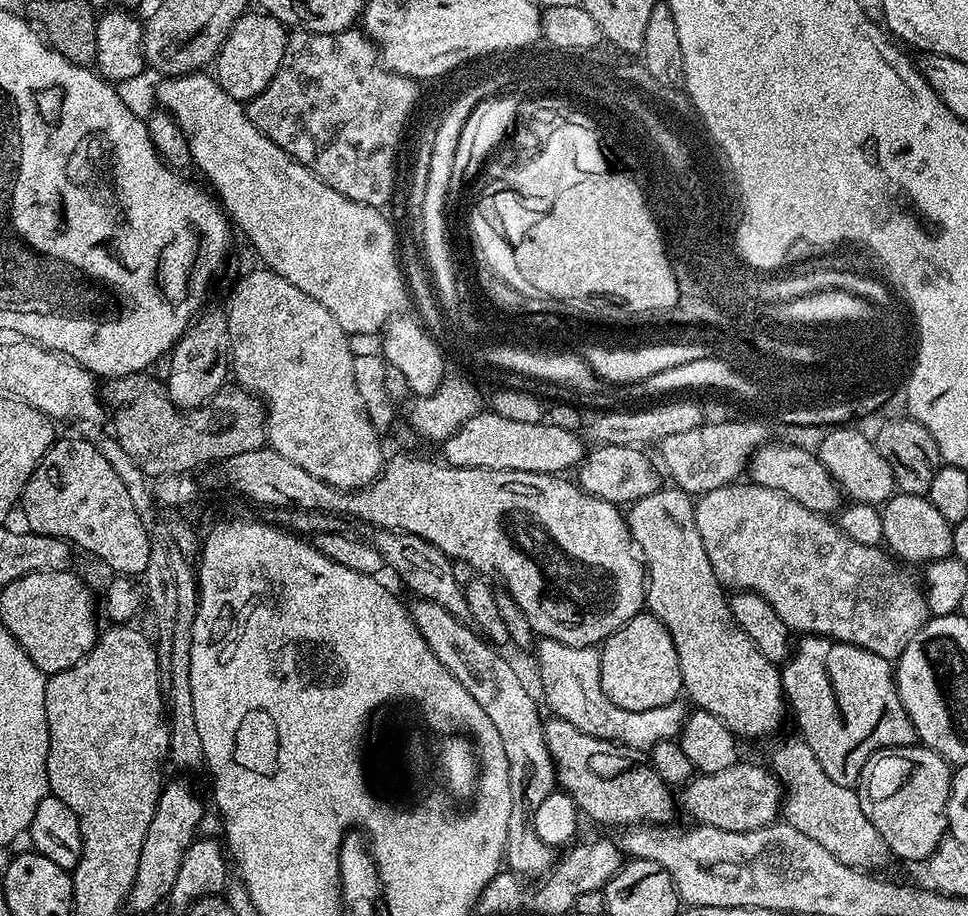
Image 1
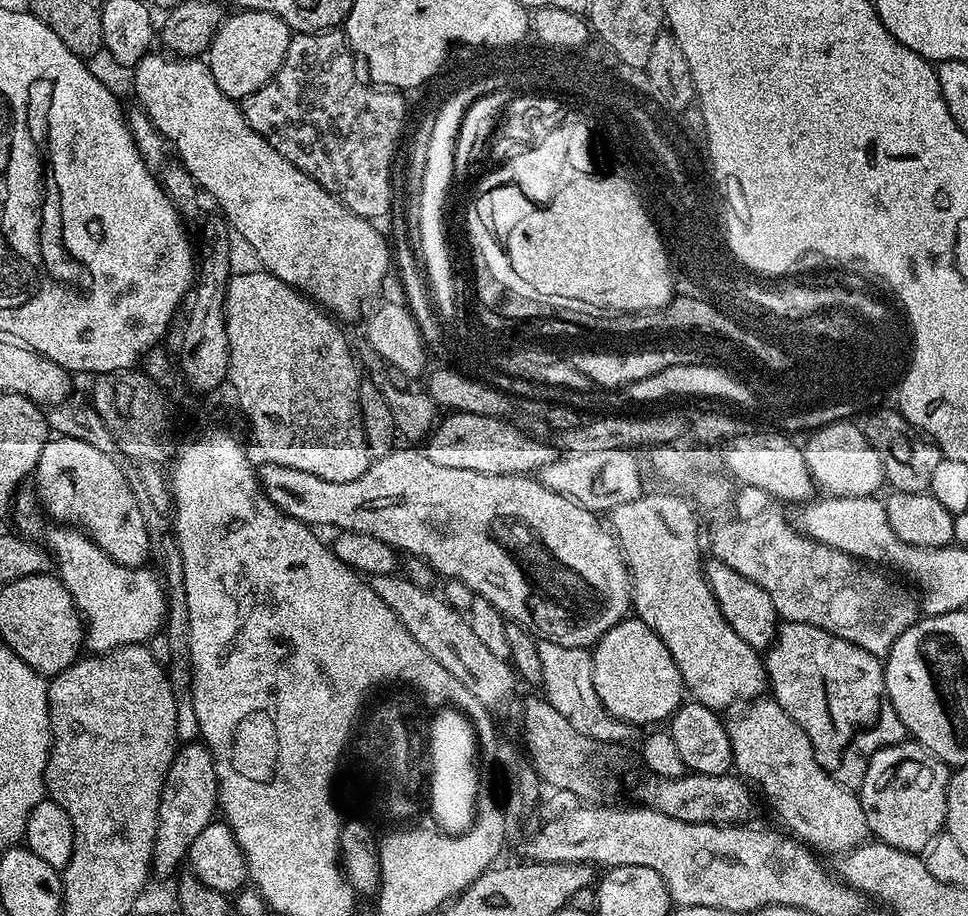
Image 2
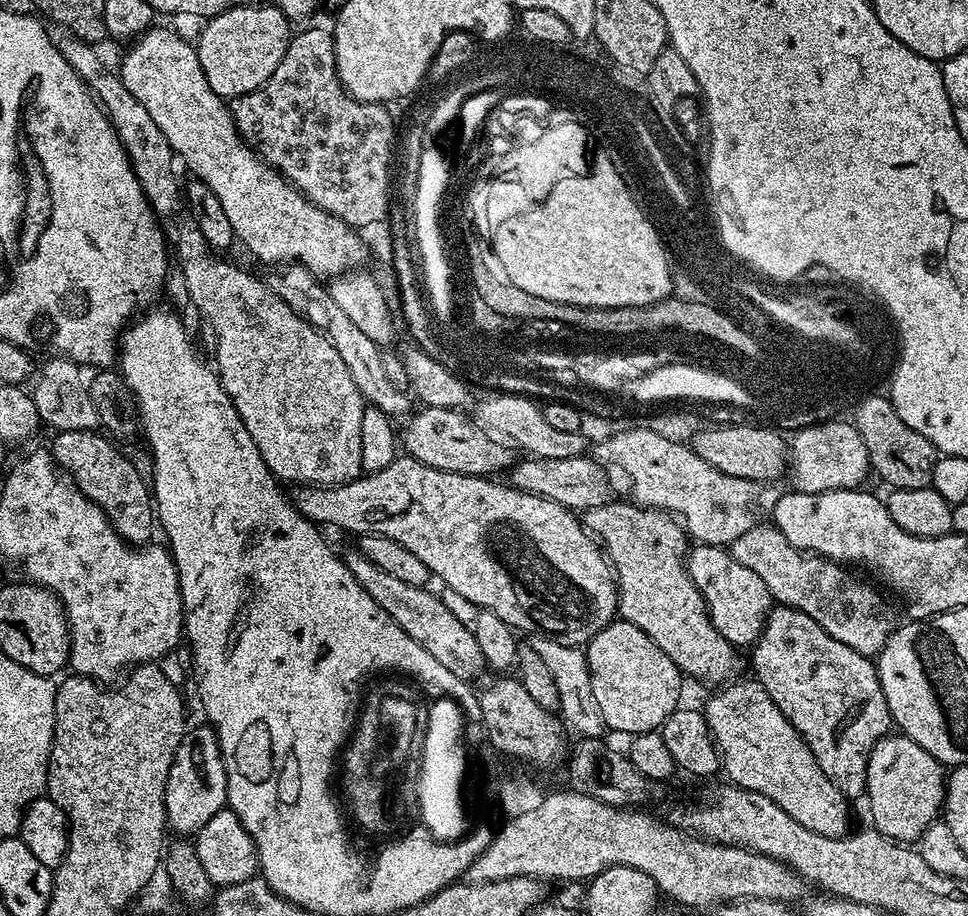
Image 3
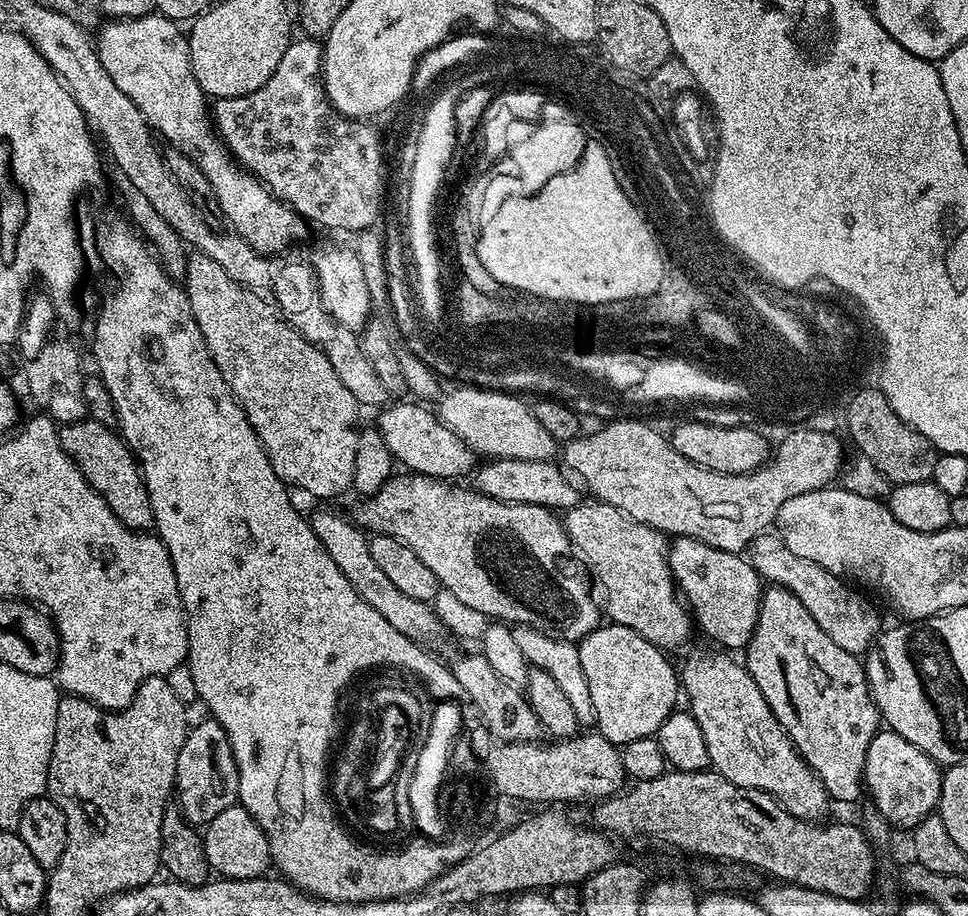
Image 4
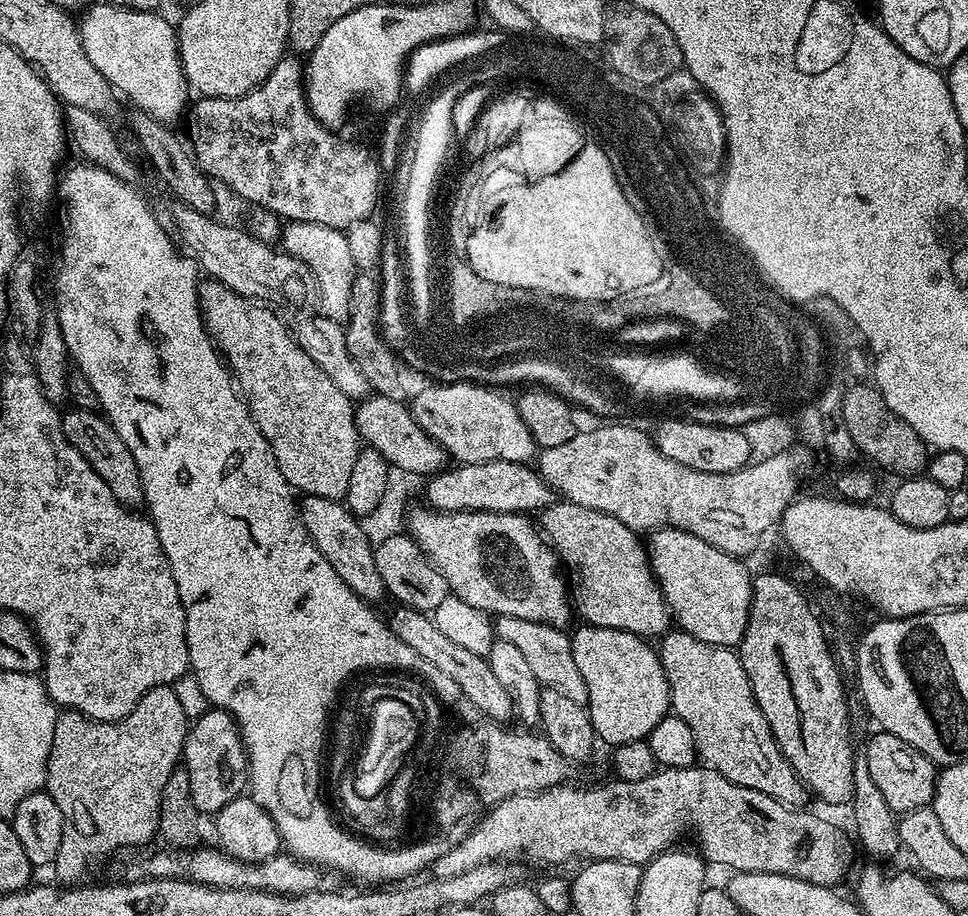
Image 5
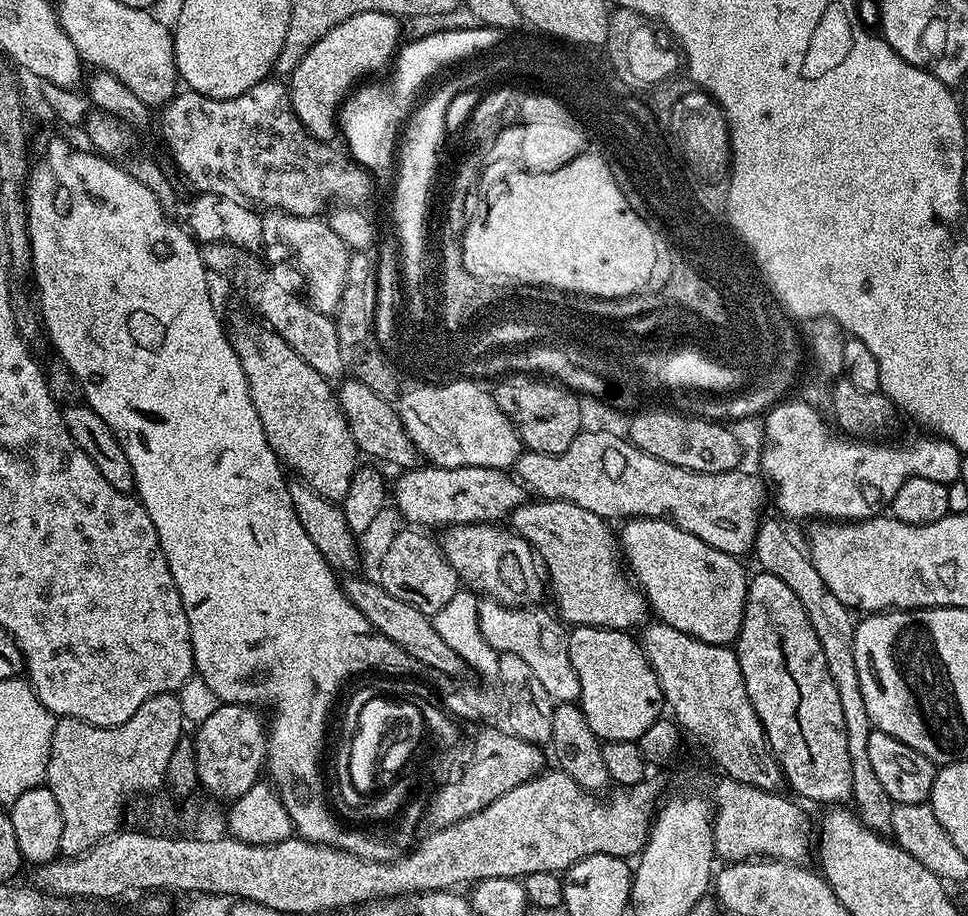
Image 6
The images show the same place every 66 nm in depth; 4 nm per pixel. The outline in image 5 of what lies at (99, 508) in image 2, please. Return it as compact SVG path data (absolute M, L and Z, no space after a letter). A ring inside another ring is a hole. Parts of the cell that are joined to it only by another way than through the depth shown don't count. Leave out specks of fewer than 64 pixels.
M73 407L71 411L65 411L61 415L60 421L62 430L68 441L74 446L74 450L78 450L78 454L82 454L82 458L86 458L86 462L90 462L90 466L98 474L98 478L102 478L102 482L106 482L106 486L110 486L110 494L114 494L114 498L118 498L120 504L125 506L143 505L142 478L138 474L134 454L130 454L130 450L126 450L126 442L122 442L122 438L118 438L108 417L99 411L78 407Z

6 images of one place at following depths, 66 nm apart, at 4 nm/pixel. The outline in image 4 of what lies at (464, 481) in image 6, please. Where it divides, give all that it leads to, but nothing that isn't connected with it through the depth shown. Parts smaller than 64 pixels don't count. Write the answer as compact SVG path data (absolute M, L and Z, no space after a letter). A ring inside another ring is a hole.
M492 458L481 463L475 469L475 476L474 487L476 491L507 504L533 504L553 510L567 510L581 503L582 500L581 489L573 483L569 473L559 463L552 460L527 460L526 458L501 460Z

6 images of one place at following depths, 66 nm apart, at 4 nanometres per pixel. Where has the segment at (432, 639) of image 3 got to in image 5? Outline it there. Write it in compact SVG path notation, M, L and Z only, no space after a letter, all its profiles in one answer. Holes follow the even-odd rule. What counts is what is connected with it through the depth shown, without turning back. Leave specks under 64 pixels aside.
M304 496L299 501L298 511L302 526L306 526L306 534L310 534L314 546L322 550L322 558L334 566L338 578L342 578L342 582L346 582L346 586L350 586L350 590L365 602L385 598L383 577L375 565L374 545L367 540L361 521L346 503L321 496Z

